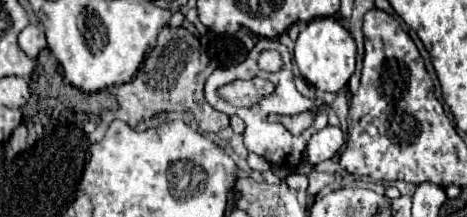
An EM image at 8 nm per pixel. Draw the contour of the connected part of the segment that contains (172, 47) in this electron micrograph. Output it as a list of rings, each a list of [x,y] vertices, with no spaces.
[[[162,28],[158,34],[158,42],[154,46],[154,50],[144,58],[140,70],[136,72],[136,76],[118,86],[116,98],[120,108],[116,112],[106,112],[102,122],[98,124],[96,132],[92,134],[92,142],[98,142],[104,138],[104,132],[108,130],[112,120],[124,120],[126,124],[130,124],[132,128],[158,114],[158,112],[192,112],[194,118],[200,122],[200,130],[202,132],[220,132],[228,126],[228,116],[214,110],[206,98],[204,98],[204,82],[206,76],[210,76],[210,72],[214,70],[214,64],[206,64],[204,62],[204,54],[202,54],[202,46],[200,40],[190,34],[186,28]]]

